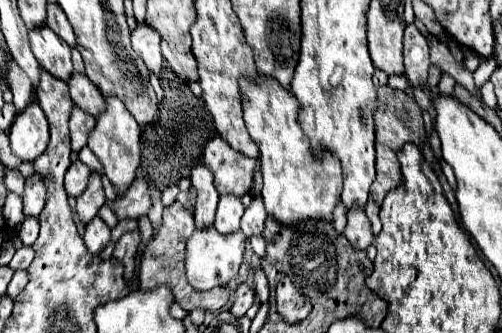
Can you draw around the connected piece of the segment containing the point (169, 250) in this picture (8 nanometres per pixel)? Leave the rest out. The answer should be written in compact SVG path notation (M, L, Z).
M178 201L164 207L164 215L162 215L162 225L158 229L154 229L154 237L148 241L144 257L142 257L142 267L140 267L140 289L142 291L150 291L156 285L168 285L174 291L174 297L178 301L178 305L186 311L192 309L204 309L204 311L222 311L224 305L230 301L232 291L228 287L224 287L224 297L204 297L204 293L194 291L192 285L186 281L186 271L184 271L184 247L188 241L188 235L192 235L194 231L194 213L192 209L186 209L184 205L180 205Z

